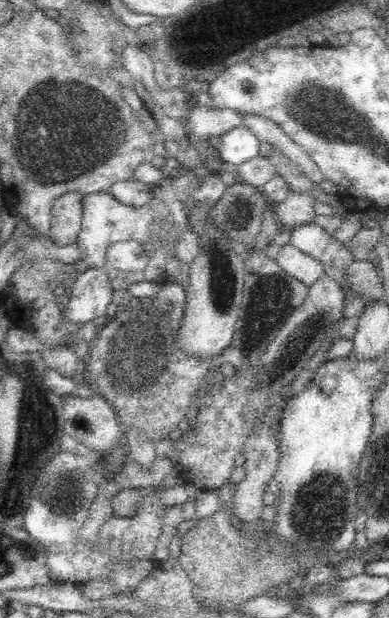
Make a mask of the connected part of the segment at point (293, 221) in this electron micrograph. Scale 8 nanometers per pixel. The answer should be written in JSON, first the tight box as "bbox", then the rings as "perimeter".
{"bbox":[273,190,317,231],"perimeter":[[[291,190],[285,201],[273,205],[278,225],[290,231],[297,225],[315,221],[315,215],[317,215],[313,208],[315,201],[306,193],[295,193]]]}

